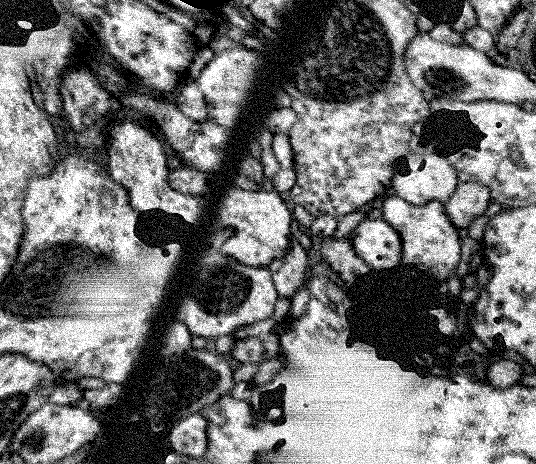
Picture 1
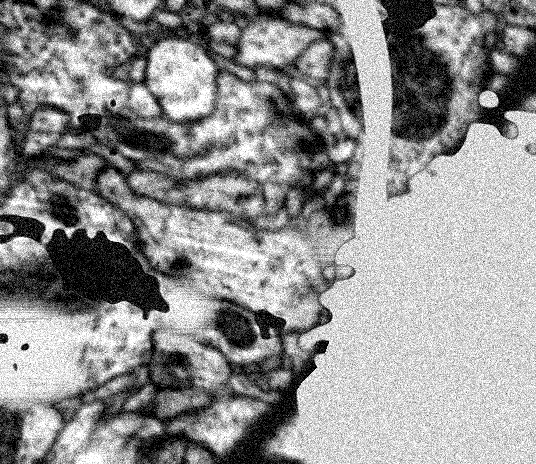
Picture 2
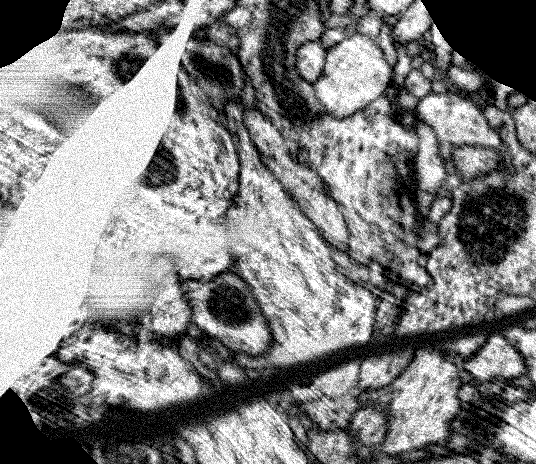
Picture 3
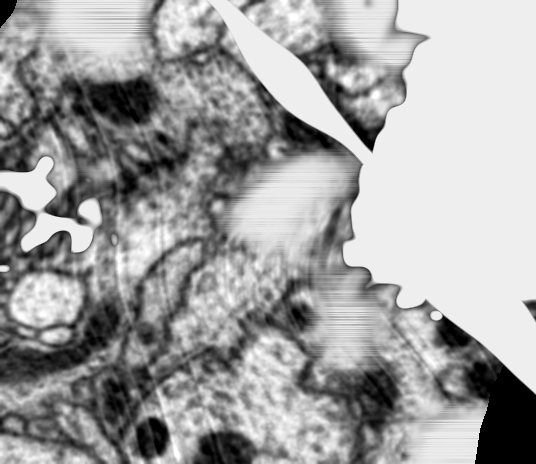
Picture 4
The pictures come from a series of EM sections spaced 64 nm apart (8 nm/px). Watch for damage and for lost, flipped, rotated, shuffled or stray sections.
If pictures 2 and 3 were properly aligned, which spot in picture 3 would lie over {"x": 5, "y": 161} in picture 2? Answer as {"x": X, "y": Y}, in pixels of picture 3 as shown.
{"x": 140, "y": 2}

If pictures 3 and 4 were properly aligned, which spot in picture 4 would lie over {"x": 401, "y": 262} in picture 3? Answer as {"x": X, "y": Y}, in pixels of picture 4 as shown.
{"x": 201, "y": 179}

